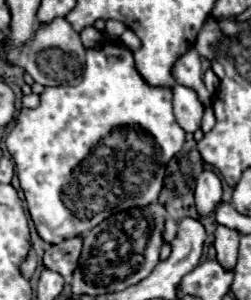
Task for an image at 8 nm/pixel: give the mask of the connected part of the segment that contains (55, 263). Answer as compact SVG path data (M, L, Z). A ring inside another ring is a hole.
M74 237L74 239L66 239L58 245L48 245L44 251L44 267L50 271L60 273L66 281L72 279L72 273L78 265L78 257L80 257L80 249L82 249L82 239Z

